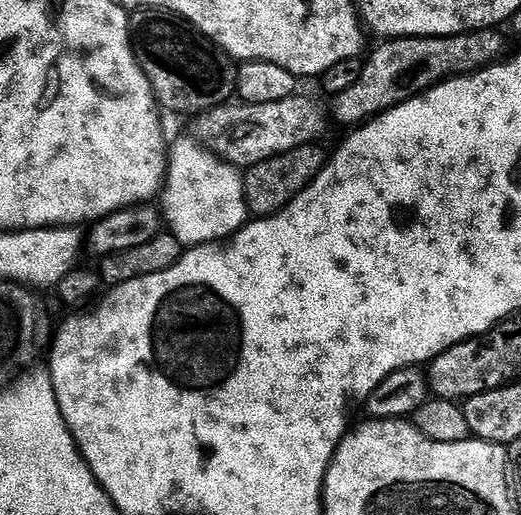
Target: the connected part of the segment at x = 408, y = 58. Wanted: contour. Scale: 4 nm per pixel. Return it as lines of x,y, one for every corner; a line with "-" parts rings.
464,34
455,36
404,36
384,39
369,56
355,82
341,91
331,109
332,117
349,127
360,125
365,121
385,112
421,92
425,92
433,85
451,75
466,75
467,60
471,60
471,48
467,48
467,38

